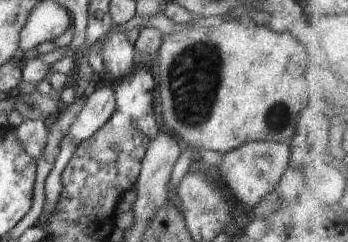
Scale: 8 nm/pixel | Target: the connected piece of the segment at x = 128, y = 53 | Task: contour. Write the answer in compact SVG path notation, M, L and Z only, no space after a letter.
M110 27L110 33L106 35L100 49L103 69L112 75L115 82L130 74L134 67L138 67L138 64L134 63L133 45L126 40L124 32L113 31L117 27Z

